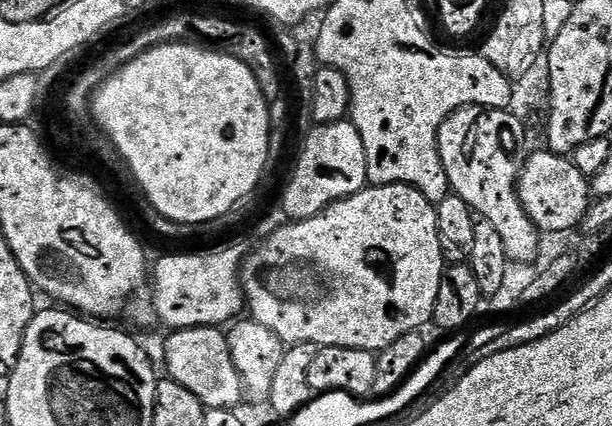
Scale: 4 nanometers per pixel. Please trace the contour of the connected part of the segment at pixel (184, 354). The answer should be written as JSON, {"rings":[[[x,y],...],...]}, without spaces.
{"rings":[[[186,327],[174,330],[170,335],[173,336],[165,343],[168,378],[195,393],[207,409],[240,408],[241,399],[246,398],[245,384],[233,364],[226,332],[221,327]]]}

